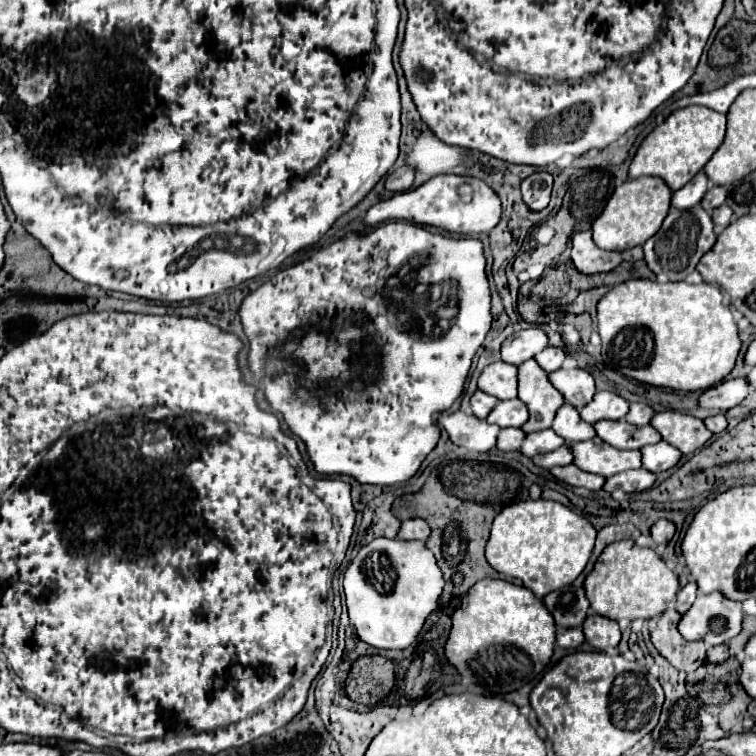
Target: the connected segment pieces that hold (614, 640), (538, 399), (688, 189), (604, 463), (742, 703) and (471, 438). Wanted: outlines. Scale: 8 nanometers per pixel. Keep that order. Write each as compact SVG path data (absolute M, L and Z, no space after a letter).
M590 613L584 621L584 635L586 641L596 647L596 649L608 649L608 647L618 647L620 643L620 627L616 621L602 617L598 613Z
M530 359L522 365L518 365L518 399L522 399L530 411L530 419L522 425L522 429L526 433L534 433L534 431L542 431L542 429L550 429L556 411L564 405L564 397L562 393L550 383L548 373L542 371L542 367Z
M700 171L686 187L672 193L672 205L678 209L696 207L702 201L706 189L708 189L708 177L704 171Z
M594 437L590 441L574 443L574 465L582 471L612 477L626 469L638 469L642 465L642 453L620 451Z
M738 683L734 685L734 687L730 687L730 697L728 697L728 701L722 705L722 709L720 709L720 727L724 729L724 731L730 731L734 725L738 725L740 721L742 721L742 717L744 717L744 713L746 713L746 707L750 705L750 701L752 701L752 697L742 689L742 687L738 687Z
M462 411L456 413L444 413L438 419L440 427L448 431L452 443L466 447L470 451L490 451L496 447L500 427L494 427L474 415L466 415Z

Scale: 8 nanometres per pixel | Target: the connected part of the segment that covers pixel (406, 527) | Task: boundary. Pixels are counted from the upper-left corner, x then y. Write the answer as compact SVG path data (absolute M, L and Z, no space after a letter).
M408 519L408 521L402 521L398 539L426 541L428 537L430 537L430 527L428 527L428 523L424 519Z

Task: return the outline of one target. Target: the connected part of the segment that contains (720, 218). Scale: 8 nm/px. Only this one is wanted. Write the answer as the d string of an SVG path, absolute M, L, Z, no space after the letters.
M722 205L722 207L714 209L714 211L712 211L712 215L714 215L714 223L718 225L718 229L722 229L722 227L730 225L730 219L732 219L732 209L730 209L728 205Z

